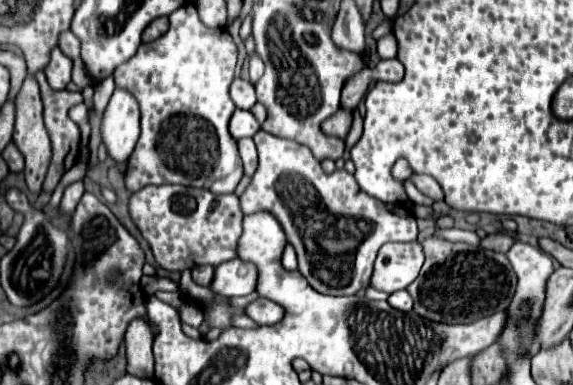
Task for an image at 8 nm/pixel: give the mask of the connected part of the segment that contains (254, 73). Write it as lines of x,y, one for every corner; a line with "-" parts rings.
250,53
248,61
250,61
250,81
256,83
262,77
262,73
264,73
264,63
262,63
262,59
256,53

